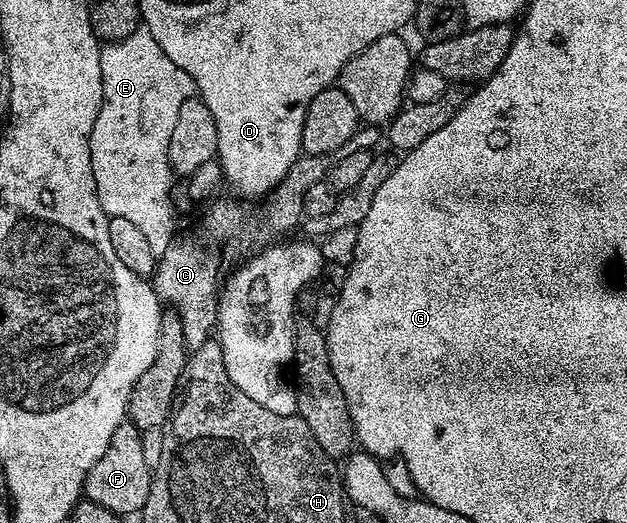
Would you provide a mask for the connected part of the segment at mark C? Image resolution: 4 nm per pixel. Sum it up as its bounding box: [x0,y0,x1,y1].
[151,195,250,350]

